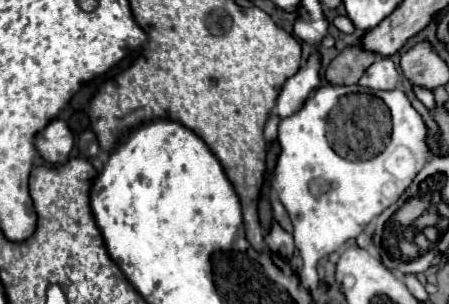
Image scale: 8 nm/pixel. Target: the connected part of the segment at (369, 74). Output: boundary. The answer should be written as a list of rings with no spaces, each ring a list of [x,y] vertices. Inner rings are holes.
[[[378,58],[360,78],[360,86],[372,90],[396,90],[398,88],[398,68],[390,58]]]

